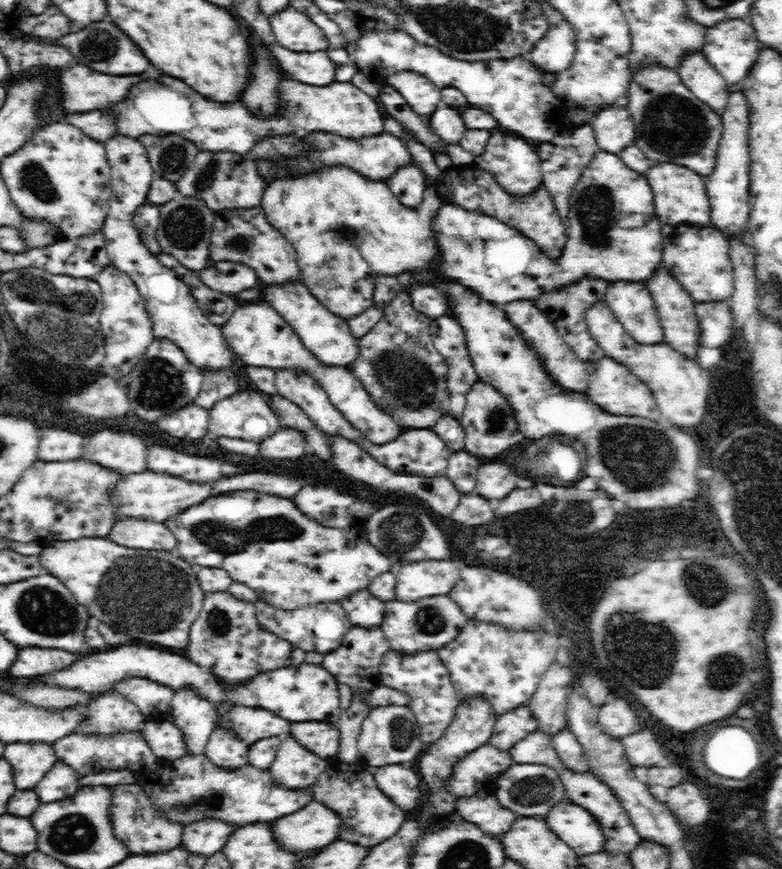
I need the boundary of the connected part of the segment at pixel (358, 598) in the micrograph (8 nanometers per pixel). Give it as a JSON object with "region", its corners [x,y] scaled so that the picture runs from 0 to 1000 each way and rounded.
{"region":[[[472,678],[458,679],[436,693],[442,709],[453,720],[487,722],[491,713],[492,693],[481,688]]]}

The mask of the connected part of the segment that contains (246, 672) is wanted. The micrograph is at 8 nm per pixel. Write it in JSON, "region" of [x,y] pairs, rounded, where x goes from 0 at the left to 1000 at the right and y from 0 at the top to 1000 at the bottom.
{"region":[[[290,679],[262,684],[260,701],[240,731],[238,755],[271,774],[283,787],[312,787],[332,774],[391,762],[391,751],[384,745],[373,743],[334,720],[322,693],[312,693]]]}

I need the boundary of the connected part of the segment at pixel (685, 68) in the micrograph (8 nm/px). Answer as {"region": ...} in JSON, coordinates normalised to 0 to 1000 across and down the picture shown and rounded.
{"region":[[[898,60],[877,61],[871,67],[867,84],[873,98],[880,100],[893,115],[923,133],[934,110],[930,94],[925,86],[903,70]]]}

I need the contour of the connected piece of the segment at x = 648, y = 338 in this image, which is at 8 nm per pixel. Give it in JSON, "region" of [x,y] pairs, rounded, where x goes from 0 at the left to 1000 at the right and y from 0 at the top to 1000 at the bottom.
{"region":[[[783,325],[772,346],[816,396],[848,394],[848,377],[838,348],[822,325]]]}

